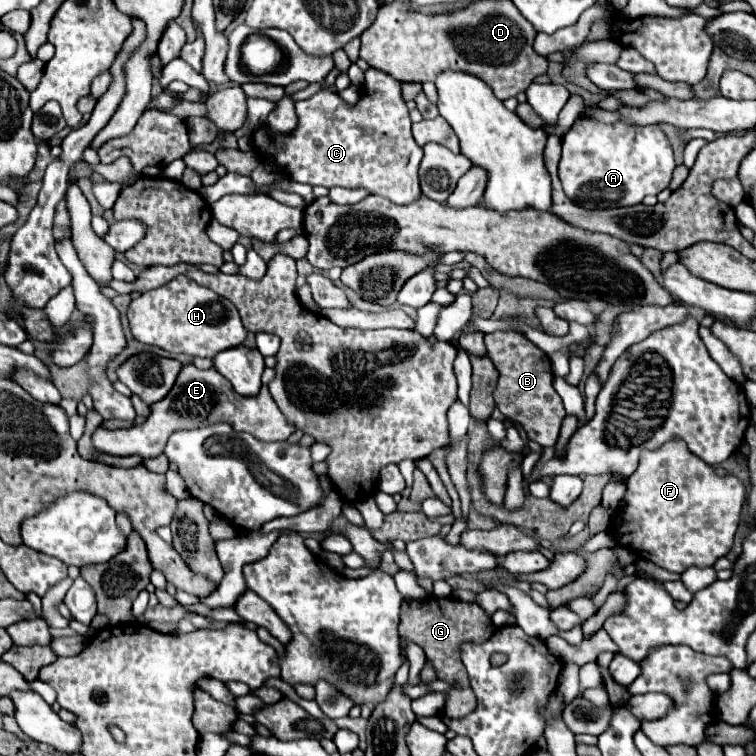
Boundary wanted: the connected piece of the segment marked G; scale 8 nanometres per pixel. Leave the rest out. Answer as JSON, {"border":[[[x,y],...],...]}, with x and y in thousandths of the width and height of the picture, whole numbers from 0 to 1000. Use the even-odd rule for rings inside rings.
{"border":[[[566,791],[566,794],[534,794],[529,810],[529,841],[550,849],[561,857],[563,870],[574,878],[582,899],[603,902],[606,910],[593,915],[593,926],[587,934],[587,947],[595,952],[614,950],[630,939],[630,921],[619,905],[619,892],[608,870],[608,852],[614,849],[640,849],[651,841],[651,833],[643,831],[646,815],[640,807],[632,807],[632,799],[611,796],[603,791]]]}

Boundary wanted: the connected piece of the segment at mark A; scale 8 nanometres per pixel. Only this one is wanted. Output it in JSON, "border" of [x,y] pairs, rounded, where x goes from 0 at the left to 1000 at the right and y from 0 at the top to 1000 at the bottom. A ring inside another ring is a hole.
{"border":[[[767,153],[757,164],[757,169],[743,180],[743,209],[738,214],[738,233],[743,238],[743,249],[749,259],[778,278],[802,278],[802,275],[820,275],[820,272],[839,272],[849,267],[857,257],[870,257],[884,249],[889,225],[894,222],[889,193],[884,180],[876,175],[870,164],[844,167],[831,164],[825,156],[817,156],[812,164],[799,164],[780,153]]]}

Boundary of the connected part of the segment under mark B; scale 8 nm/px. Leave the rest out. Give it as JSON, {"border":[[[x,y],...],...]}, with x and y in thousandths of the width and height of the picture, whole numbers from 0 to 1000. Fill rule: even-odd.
{"border":[[[685,439],[643,442],[643,460],[656,487],[667,489],[667,495],[661,495],[659,500],[659,513],[653,519],[656,537],[672,556],[688,558],[701,582],[712,585],[720,593],[733,590],[749,545],[743,540],[743,529],[738,529],[738,521],[730,511],[733,492],[728,474]]]}

